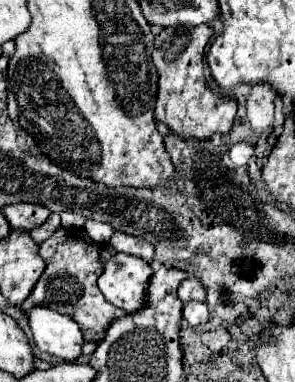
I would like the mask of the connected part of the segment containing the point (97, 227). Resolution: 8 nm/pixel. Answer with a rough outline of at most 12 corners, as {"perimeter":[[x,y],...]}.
{"perimeter":[[86,220],[84,230],[94,242],[108,244],[114,228]]}

